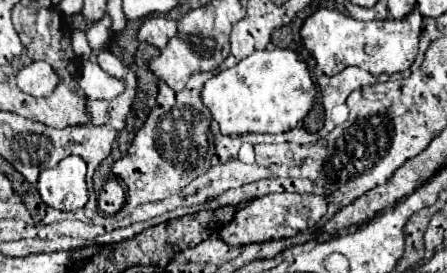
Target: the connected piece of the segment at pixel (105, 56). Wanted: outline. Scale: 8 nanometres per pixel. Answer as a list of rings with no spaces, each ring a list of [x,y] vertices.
[[[100,52],[96,60],[98,60],[100,68],[106,70],[110,76],[116,76],[116,78],[124,76],[124,66],[122,66],[122,62],[112,52]]]

